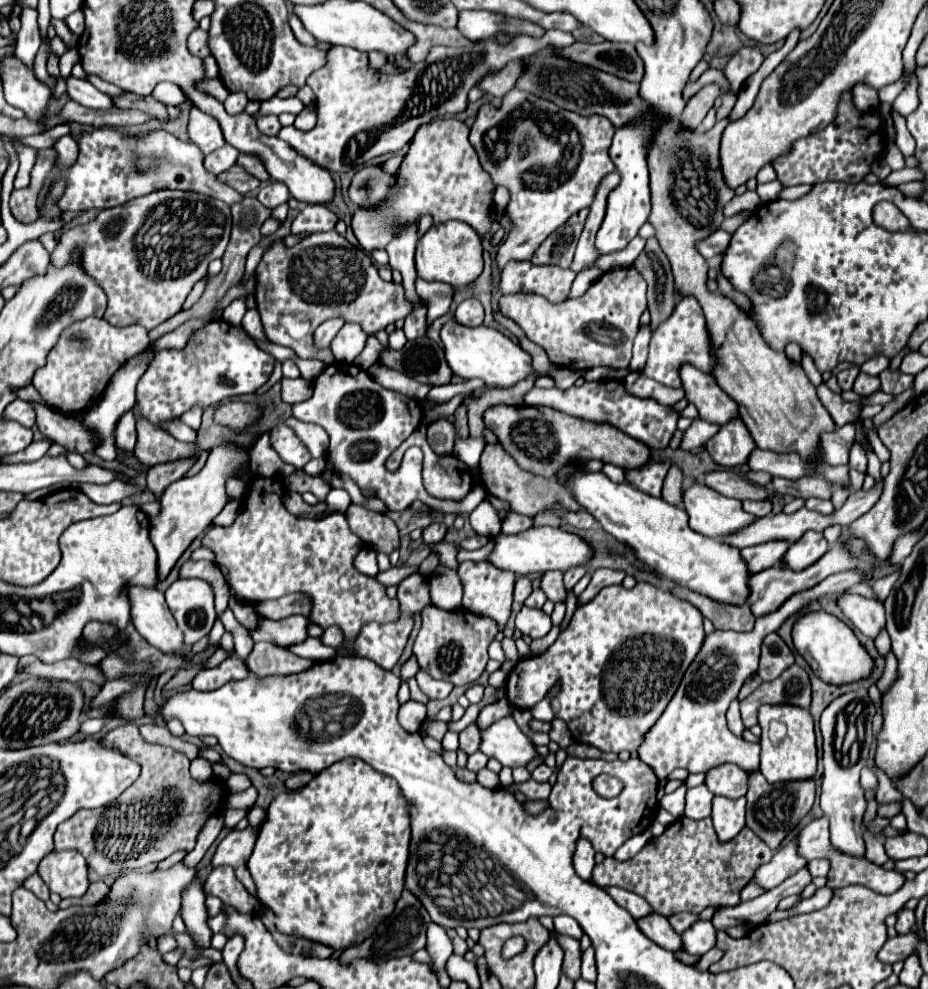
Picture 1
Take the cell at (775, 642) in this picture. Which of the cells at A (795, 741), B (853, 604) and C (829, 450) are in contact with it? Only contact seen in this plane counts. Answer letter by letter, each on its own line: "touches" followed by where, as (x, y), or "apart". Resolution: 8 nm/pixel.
A: apart
B: apart
C: apart

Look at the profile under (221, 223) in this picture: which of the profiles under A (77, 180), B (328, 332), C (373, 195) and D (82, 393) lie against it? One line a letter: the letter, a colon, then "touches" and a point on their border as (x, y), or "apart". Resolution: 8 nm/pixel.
A: touches (171, 189)
B: apart
C: apart
D: touches (124, 326)

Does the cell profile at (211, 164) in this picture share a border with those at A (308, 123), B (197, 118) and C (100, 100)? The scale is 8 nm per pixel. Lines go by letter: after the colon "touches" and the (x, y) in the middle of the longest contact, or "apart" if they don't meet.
A: apart
B: touches (215, 150)
C: apart

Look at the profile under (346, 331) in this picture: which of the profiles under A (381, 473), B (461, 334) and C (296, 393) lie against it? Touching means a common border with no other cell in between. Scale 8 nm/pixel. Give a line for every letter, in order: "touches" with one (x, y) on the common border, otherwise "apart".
A: touches (343, 362)
B: apart
C: apart

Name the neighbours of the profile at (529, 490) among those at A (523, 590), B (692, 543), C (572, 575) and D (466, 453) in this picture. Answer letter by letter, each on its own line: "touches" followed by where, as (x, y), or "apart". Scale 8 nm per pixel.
A: apart
B: touches (573, 496)
C: apart
D: touches (480, 457)

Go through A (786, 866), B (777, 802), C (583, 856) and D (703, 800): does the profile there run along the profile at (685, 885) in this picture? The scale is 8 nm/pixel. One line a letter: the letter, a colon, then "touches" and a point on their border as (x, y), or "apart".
A: touches (760, 865)
B: touches (759, 837)
C: touches (592, 873)
D: touches (696, 819)

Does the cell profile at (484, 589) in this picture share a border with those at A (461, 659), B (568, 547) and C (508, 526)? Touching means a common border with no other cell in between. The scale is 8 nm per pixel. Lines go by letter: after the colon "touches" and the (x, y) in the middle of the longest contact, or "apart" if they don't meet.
A: touches (483, 615)
B: touches (501, 568)
C: apart

